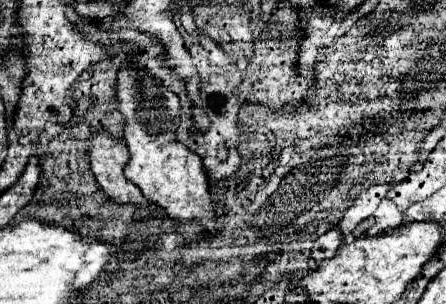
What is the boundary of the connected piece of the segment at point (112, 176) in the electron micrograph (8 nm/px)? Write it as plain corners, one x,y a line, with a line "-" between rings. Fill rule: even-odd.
94,132
90,138
90,160
100,188
114,204
148,206
138,186
124,176
124,164
130,160
130,154
122,140
114,140
106,132

